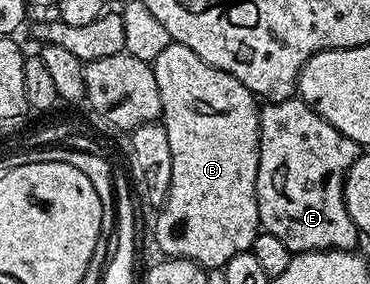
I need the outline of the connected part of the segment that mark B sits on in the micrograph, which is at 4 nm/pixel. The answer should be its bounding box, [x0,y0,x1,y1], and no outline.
[153,42,261,268]

